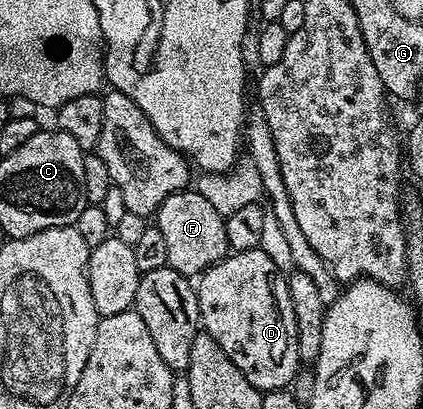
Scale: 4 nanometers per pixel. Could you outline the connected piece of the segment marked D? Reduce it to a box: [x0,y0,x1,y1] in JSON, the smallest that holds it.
[196,248,300,390]

